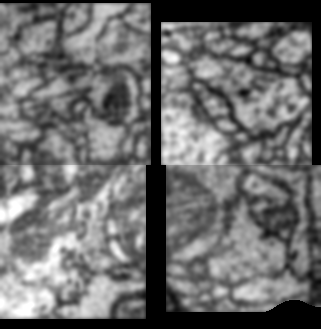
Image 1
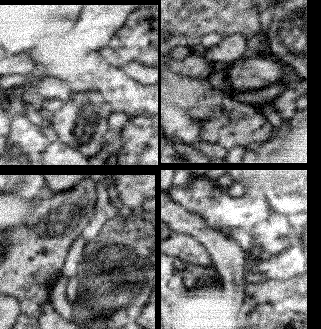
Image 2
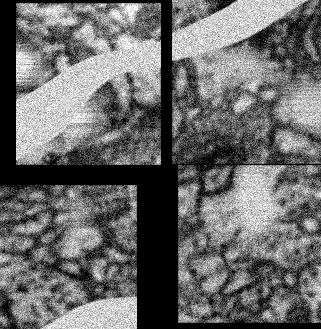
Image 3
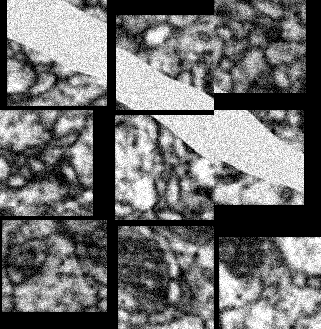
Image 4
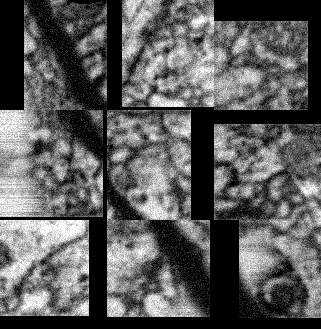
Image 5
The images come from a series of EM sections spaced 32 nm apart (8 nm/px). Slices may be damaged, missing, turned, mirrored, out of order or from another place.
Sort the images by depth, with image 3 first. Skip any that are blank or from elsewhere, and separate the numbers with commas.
3, 1, 4, 2, 5

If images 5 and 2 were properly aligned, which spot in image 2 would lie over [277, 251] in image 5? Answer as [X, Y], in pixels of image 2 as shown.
[200, 243]

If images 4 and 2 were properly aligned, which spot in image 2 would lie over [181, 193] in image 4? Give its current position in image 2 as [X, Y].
[95, 192]

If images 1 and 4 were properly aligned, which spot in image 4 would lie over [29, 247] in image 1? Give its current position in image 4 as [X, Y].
[244, 267]

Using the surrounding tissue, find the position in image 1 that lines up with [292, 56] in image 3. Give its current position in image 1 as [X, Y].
[293, 161]

